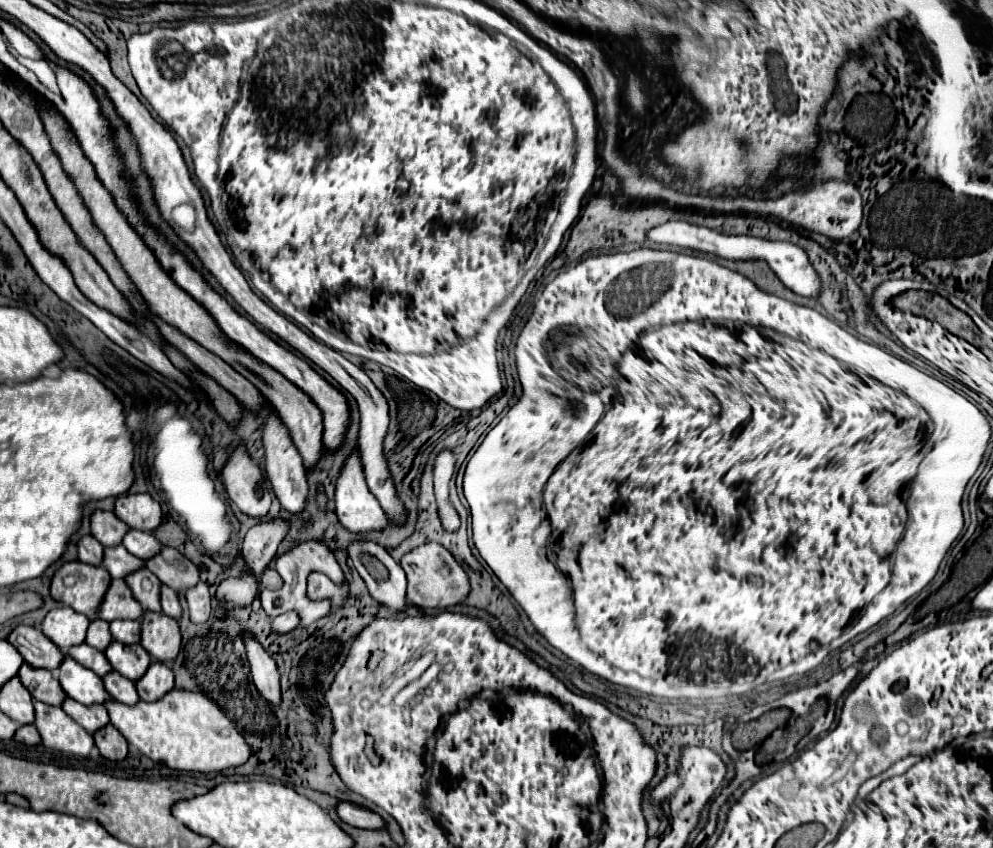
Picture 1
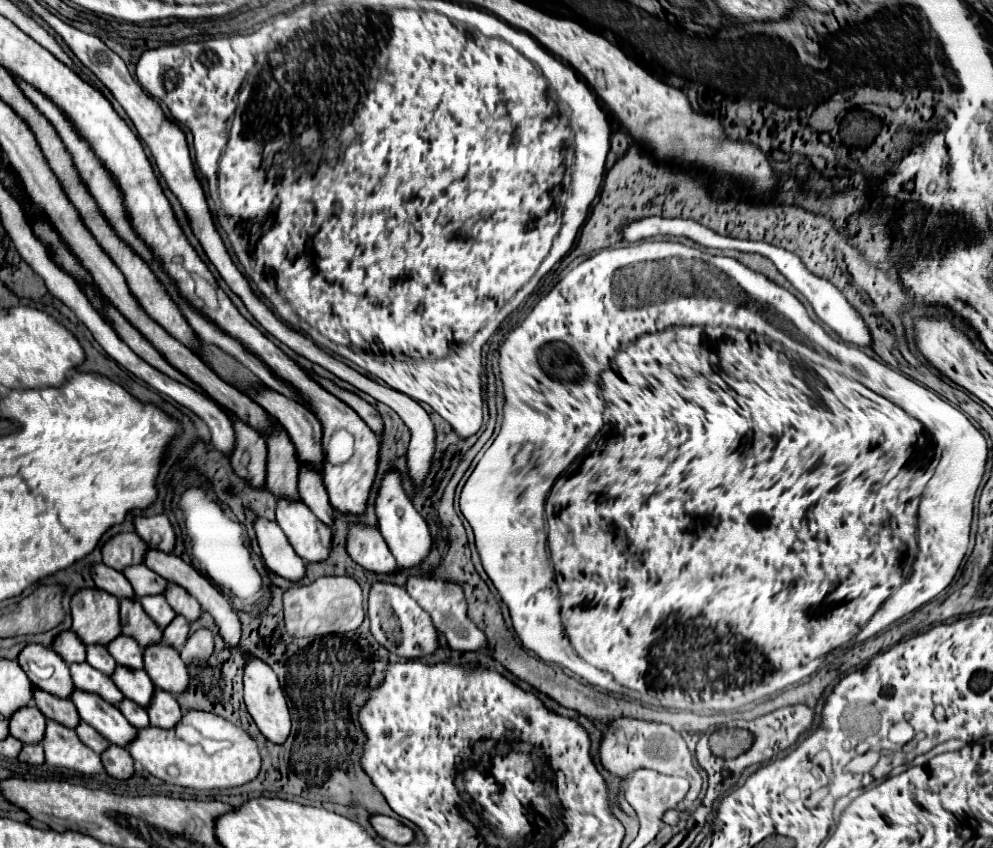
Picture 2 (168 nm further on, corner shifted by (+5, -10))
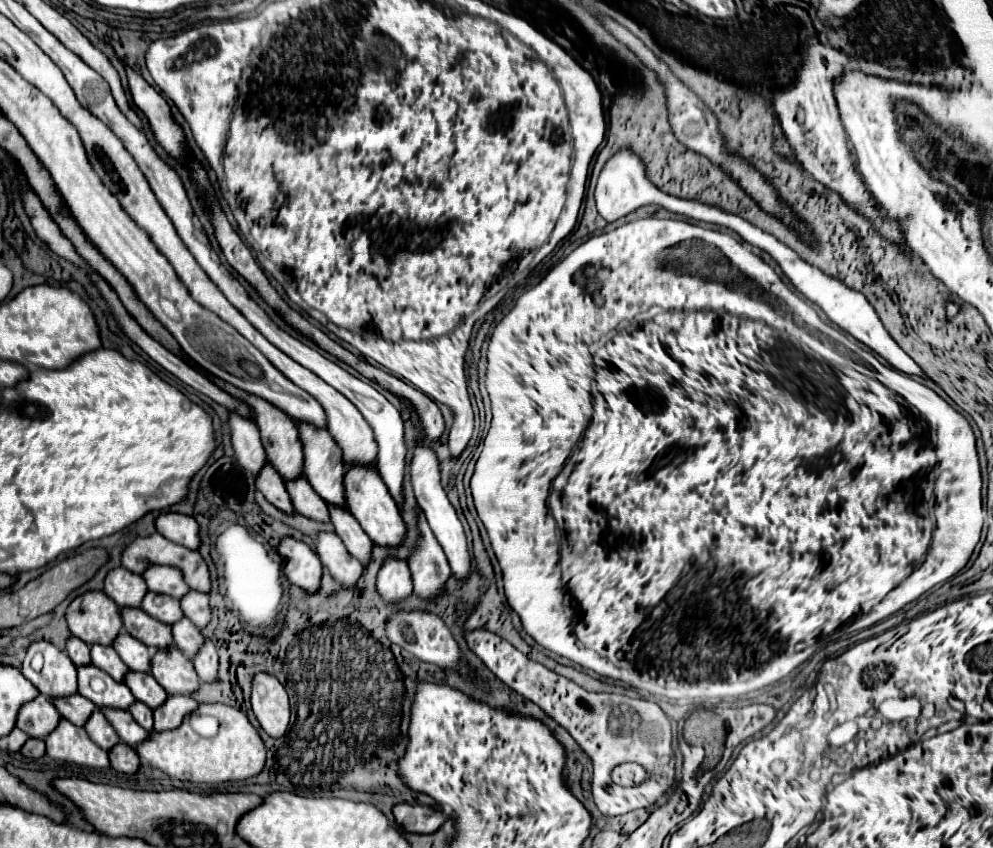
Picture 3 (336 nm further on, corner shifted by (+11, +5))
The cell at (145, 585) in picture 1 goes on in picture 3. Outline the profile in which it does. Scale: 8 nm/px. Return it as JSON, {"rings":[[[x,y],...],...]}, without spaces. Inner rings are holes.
{"rings":[[[148,591],[146,597],[142,599],[142,609],[150,617],[154,617],[166,625],[176,623],[184,615],[180,609],[180,603],[174,601],[174,597],[166,597],[162,593],[152,593],[152,591]]]}

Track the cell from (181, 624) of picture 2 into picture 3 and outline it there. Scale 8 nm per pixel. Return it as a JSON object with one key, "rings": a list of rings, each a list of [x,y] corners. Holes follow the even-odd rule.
{"rings":[[[182,617],[182,621],[176,621],[172,625],[172,637],[174,637],[174,645],[188,657],[192,659],[194,653],[198,651],[198,647],[202,645],[202,633],[198,627],[192,625],[190,619]]]}

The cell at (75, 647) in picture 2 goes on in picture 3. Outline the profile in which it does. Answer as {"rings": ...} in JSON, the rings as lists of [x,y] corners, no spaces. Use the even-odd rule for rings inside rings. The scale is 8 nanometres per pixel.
{"rings":[[[70,635],[66,641],[66,653],[74,661],[74,665],[88,665],[90,663],[90,647],[86,643],[78,641],[78,637],[74,637],[74,635]]]}

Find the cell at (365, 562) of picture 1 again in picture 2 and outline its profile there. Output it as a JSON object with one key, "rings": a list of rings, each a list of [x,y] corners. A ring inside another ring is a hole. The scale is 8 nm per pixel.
{"rings":[[[376,582],[368,598],[368,616],[372,636],[390,652],[398,654],[404,660],[422,660],[432,656],[440,646],[438,630],[432,624],[432,618],[408,596],[408,592],[390,582]]]}

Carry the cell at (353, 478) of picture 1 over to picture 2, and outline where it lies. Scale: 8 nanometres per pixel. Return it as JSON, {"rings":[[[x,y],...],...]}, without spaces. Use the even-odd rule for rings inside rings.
{"rings":[[[354,526],[348,538],[348,554],[370,572],[394,576],[400,572],[382,534],[370,526]]]}

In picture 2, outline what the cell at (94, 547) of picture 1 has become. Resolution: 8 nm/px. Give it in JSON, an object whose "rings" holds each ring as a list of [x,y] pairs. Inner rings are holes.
{"rings":[[[96,564],[92,568],[92,578],[100,590],[104,590],[104,592],[120,598],[120,600],[124,600],[124,598],[138,600],[132,584],[126,580],[126,576],[122,572],[116,572],[104,564]]]}

